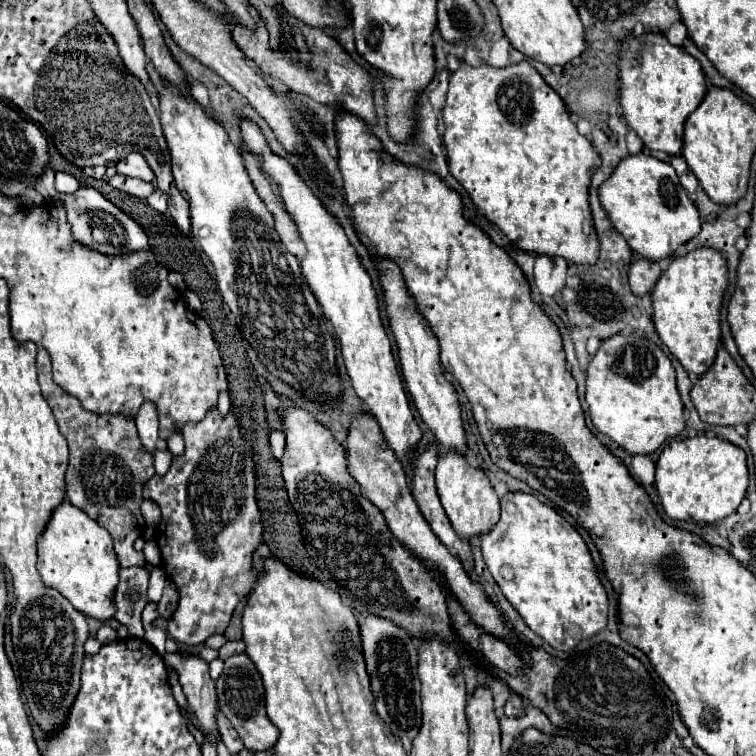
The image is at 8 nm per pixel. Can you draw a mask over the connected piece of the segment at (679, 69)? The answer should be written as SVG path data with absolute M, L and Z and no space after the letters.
M642 34L640 38L630 36L620 50L620 106L626 118L626 124L642 138L648 150L662 150L670 156L678 156L682 152L684 140L684 124L690 112L698 108L698 104L706 96L706 76L700 68L700 62L690 56L684 48L678 48L666 40L664 34Z

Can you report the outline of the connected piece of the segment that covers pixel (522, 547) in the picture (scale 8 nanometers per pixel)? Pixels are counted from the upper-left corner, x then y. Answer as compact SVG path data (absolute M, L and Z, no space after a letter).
M508 492L502 498L500 520L478 542L506 600L554 650L570 652L578 642L606 628L608 598L586 542L574 526L534 494Z

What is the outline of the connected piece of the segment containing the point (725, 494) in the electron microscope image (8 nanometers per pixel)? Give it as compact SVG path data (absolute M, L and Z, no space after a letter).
M694 436L670 440L656 462L656 490L672 520L714 524L736 512L748 488L748 466L742 448L722 438Z

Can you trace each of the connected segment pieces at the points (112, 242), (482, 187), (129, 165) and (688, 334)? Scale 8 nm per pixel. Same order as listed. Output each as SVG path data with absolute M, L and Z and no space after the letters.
M46 168L46 172L38 178L36 190L42 196L46 196L46 200L64 204L64 208L68 212L68 222L72 226L72 234L84 246L94 248L96 252L102 252L102 254L128 254L128 252L148 248L146 232L128 214L124 214L118 206L114 206L110 200L106 200L98 190L80 188L74 194L60 194L54 190L54 172L50 168Z
M462 62L456 72L450 74L450 88L448 88L448 98L446 106L442 110L442 118L446 122L446 132L444 132L444 146L446 146L446 156L448 156L448 168L450 174L466 188L472 204L484 212L484 216L494 222L518 248L532 252L532 254L544 254L550 258L564 258L568 264L596 264L600 244L598 244L598 234L594 228L590 204L588 204L588 188L590 188L590 176L598 170L600 156L594 150L592 142L586 136L580 136L576 130L576 124L572 122L562 98L542 80L542 76L536 72L536 68L528 62L512 64L508 68L494 68L488 64L482 64L478 68L472 68L470 64Z
M130 152L130 156L122 158L118 164L116 164L118 172L124 174L124 176L132 176L132 178L140 178L140 180L146 180L146 182L152 182L154 180L154 172L150 170L150 166L146 164L146 160L138 154L138 152Z
M712 248L694 250L684 258L674 258L652 290L654 326L660 340L678 358L686 372L702 376L714 364L720 348L720 308L728 290L728 266L720 252Z

